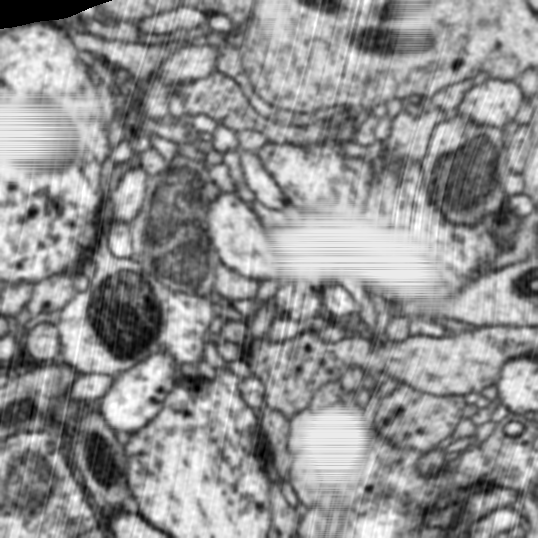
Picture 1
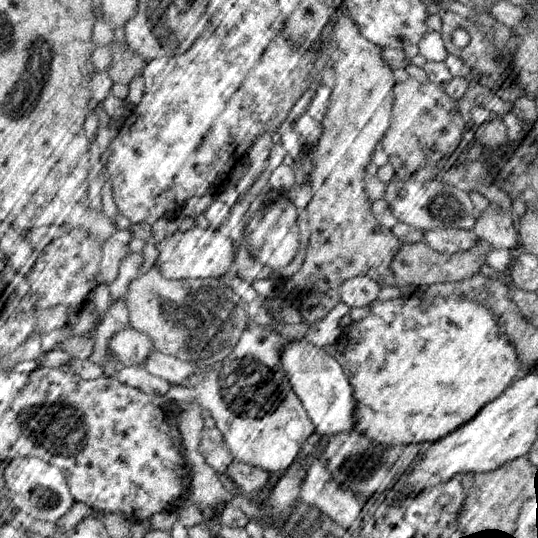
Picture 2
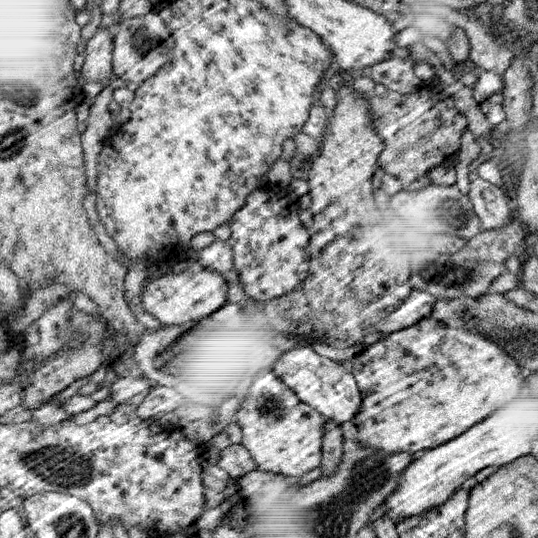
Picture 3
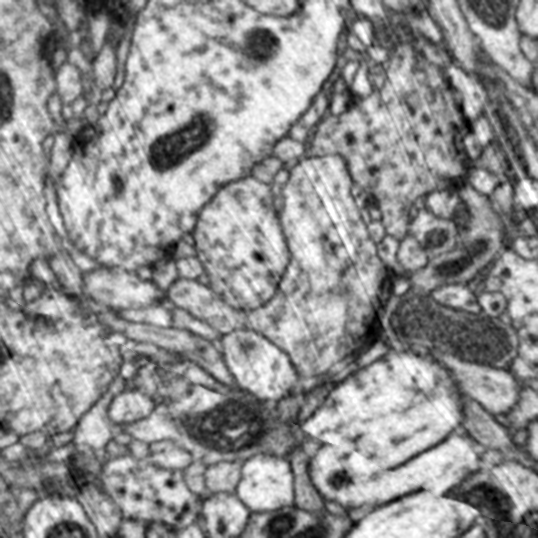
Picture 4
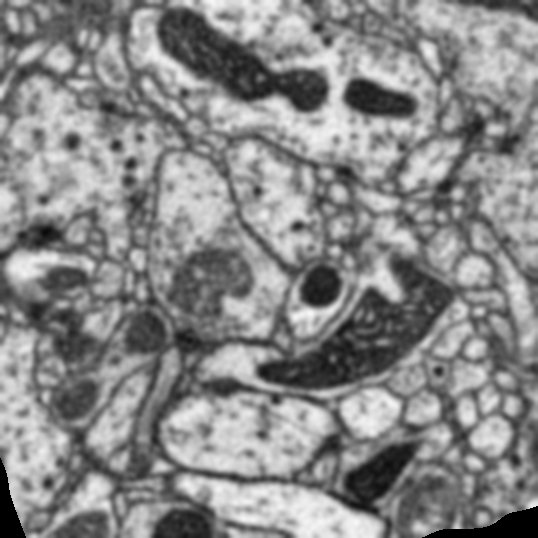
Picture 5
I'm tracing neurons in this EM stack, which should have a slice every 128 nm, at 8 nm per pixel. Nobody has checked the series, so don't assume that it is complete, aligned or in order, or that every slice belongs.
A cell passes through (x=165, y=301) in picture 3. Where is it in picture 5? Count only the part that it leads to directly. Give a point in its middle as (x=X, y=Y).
(x=428, y=165)

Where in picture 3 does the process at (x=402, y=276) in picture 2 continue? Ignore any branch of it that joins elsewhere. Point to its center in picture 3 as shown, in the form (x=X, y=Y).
(x=471, y=273)

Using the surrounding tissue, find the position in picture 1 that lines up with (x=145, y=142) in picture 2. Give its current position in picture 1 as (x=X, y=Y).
(x=340, y=168)

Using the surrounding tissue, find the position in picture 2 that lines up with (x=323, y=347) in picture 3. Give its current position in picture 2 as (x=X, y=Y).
(x=316, y=329)

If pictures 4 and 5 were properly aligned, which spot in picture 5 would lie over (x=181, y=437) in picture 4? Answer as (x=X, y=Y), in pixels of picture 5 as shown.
(x=431, y=324)

